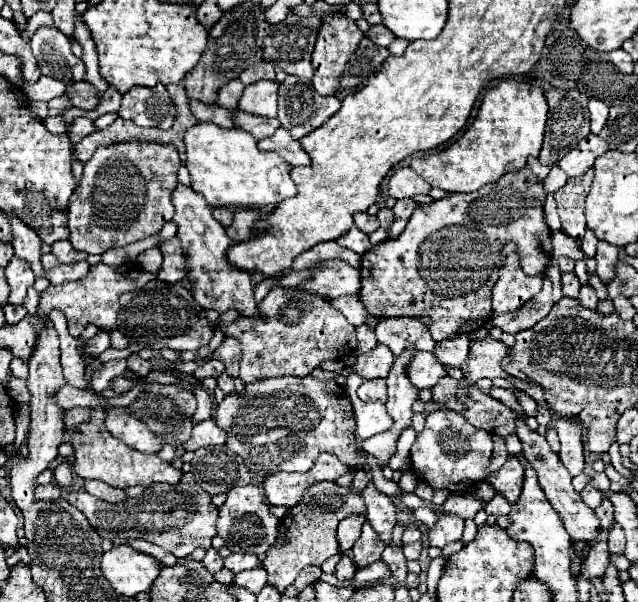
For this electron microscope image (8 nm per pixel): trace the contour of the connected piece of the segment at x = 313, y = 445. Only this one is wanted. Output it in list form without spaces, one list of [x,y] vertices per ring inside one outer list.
[[[281,376],[249,382],[243,392],[231,392],[225,396],[217,406],[213,420],[227,432],[225,446],[239,454],[253,474],[261,474],[263,478],[277,472],[307,472],[321,452],[329,452],[349,468],[357,468],[367,460],[379,492],[391,498],[397,498],[401,492],[397,482],[385,480],[377,460],[361,450],[361,442],[351,442],[349,436],[355,432],[353,406],[335,380]]]

